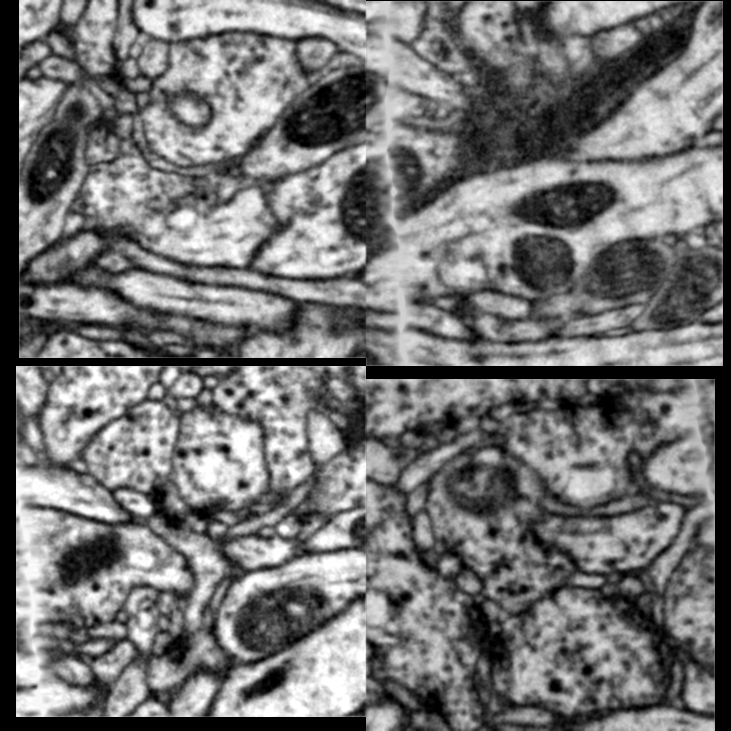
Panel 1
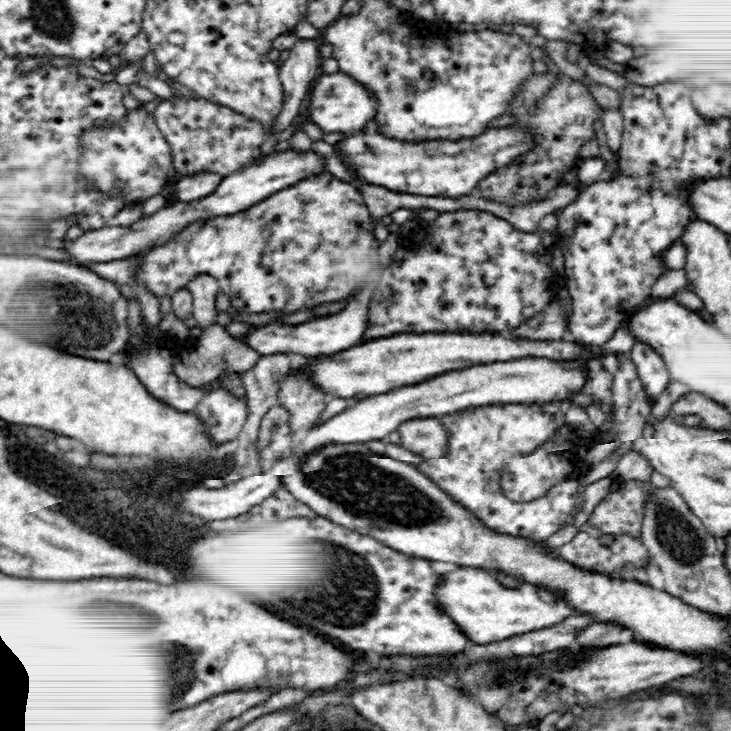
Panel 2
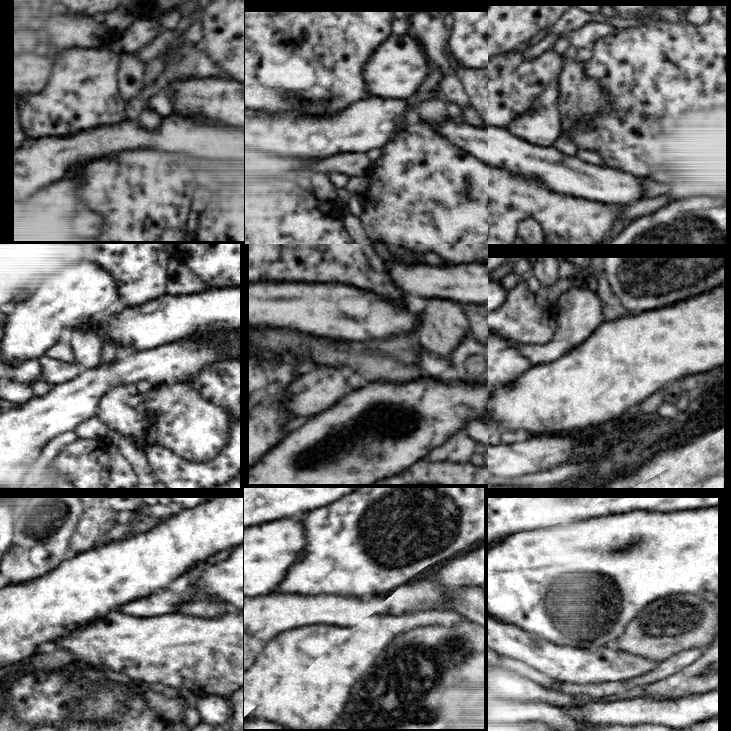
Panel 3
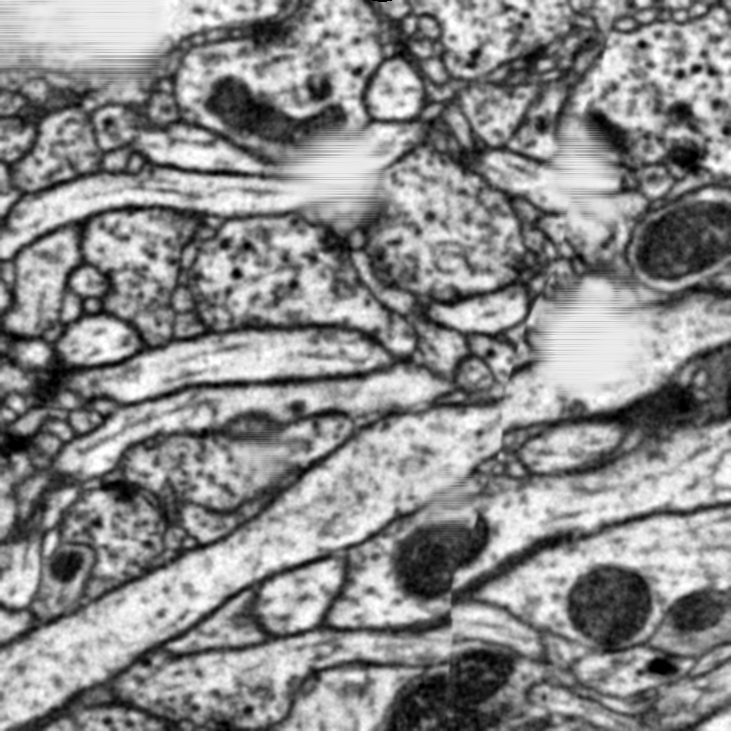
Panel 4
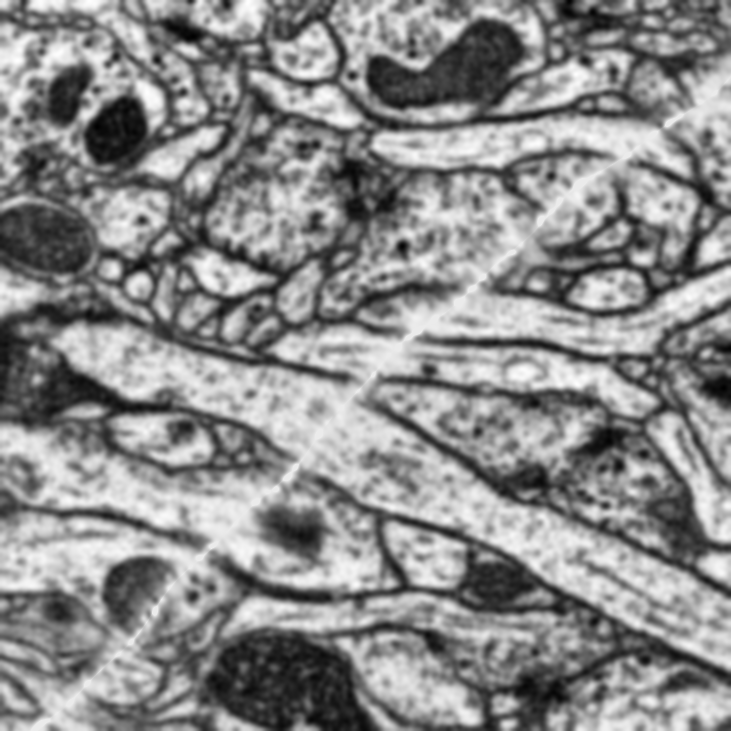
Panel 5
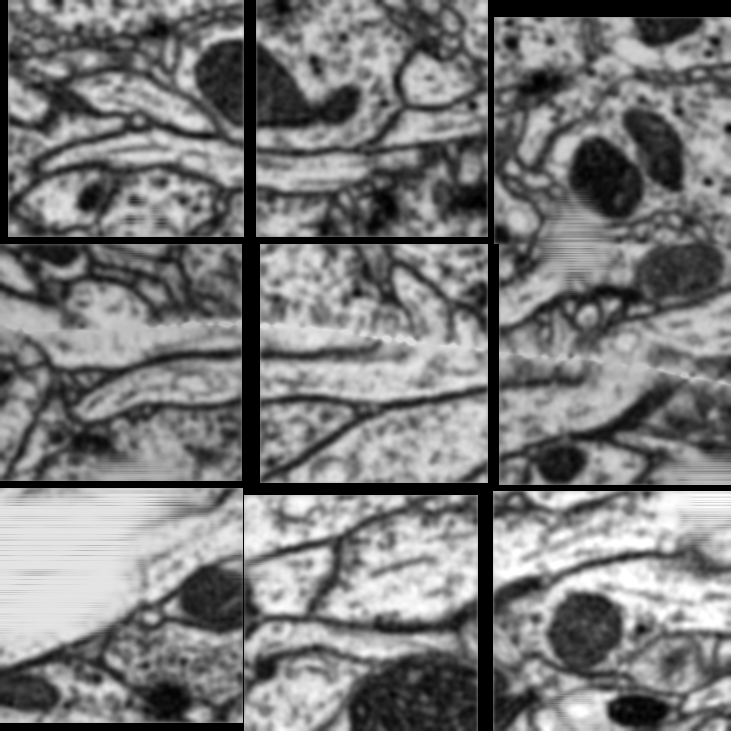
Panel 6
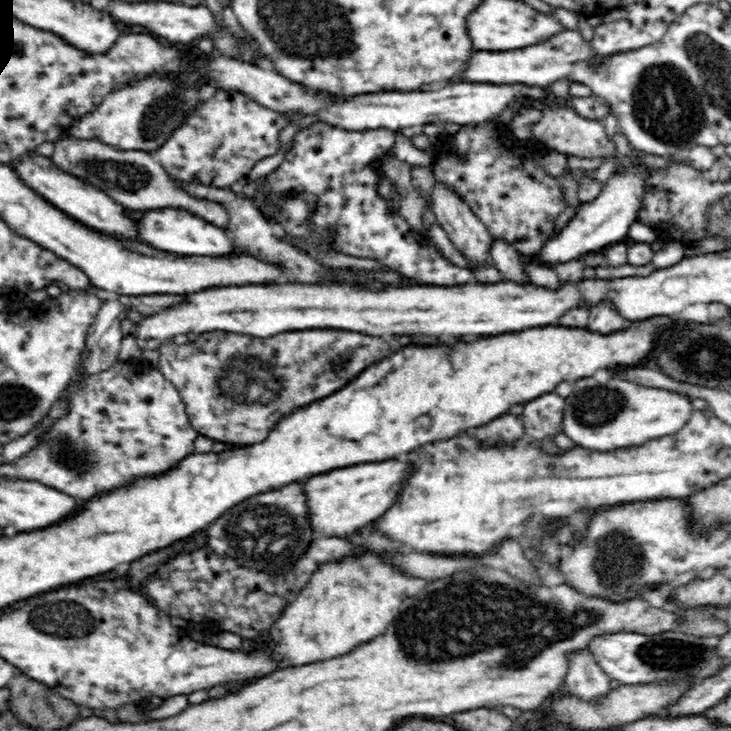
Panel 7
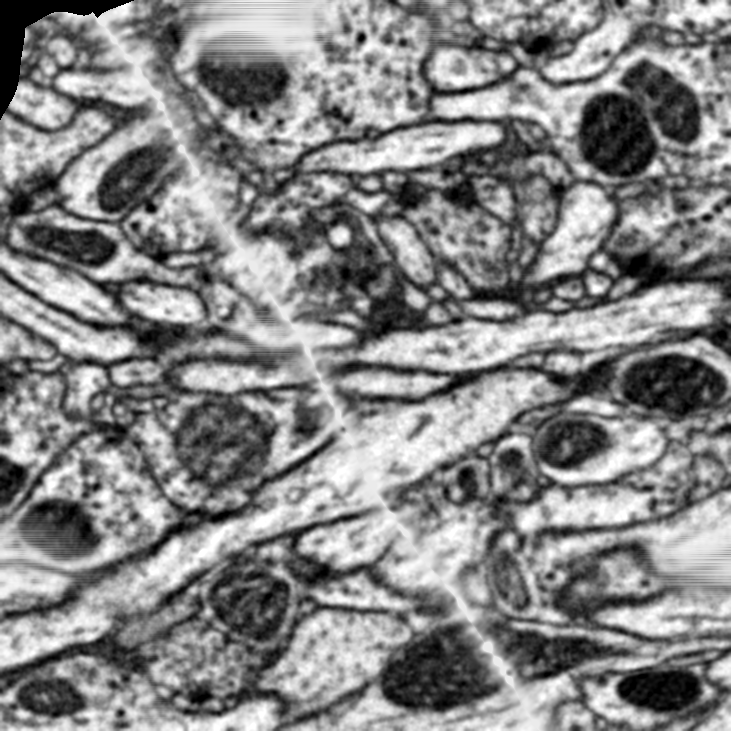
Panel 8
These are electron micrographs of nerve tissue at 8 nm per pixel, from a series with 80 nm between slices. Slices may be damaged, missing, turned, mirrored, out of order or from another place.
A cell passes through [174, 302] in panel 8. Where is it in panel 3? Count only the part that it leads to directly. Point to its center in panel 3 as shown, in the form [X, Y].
[82, 288]

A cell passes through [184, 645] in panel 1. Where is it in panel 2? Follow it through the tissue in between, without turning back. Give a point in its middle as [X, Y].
[215, 352]

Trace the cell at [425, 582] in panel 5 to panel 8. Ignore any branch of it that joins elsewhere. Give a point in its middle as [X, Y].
[360, 541]

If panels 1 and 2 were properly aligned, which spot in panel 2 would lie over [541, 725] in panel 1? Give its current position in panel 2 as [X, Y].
[515, 342]

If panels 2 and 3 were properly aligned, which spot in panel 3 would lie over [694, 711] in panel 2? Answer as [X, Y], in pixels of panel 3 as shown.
[43, 684]

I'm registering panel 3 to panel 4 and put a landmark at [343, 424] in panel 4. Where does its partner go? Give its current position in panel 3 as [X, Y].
[336, 386]

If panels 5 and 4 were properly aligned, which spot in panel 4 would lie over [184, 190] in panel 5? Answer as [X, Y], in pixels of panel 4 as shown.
[541, 223]

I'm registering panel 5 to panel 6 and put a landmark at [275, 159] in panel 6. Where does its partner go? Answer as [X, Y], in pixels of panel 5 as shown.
[452, 139]

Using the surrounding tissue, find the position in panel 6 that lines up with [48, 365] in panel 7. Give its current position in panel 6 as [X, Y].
[3, 446]

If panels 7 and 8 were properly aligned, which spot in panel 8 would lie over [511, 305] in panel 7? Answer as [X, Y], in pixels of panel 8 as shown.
[471, 342]

